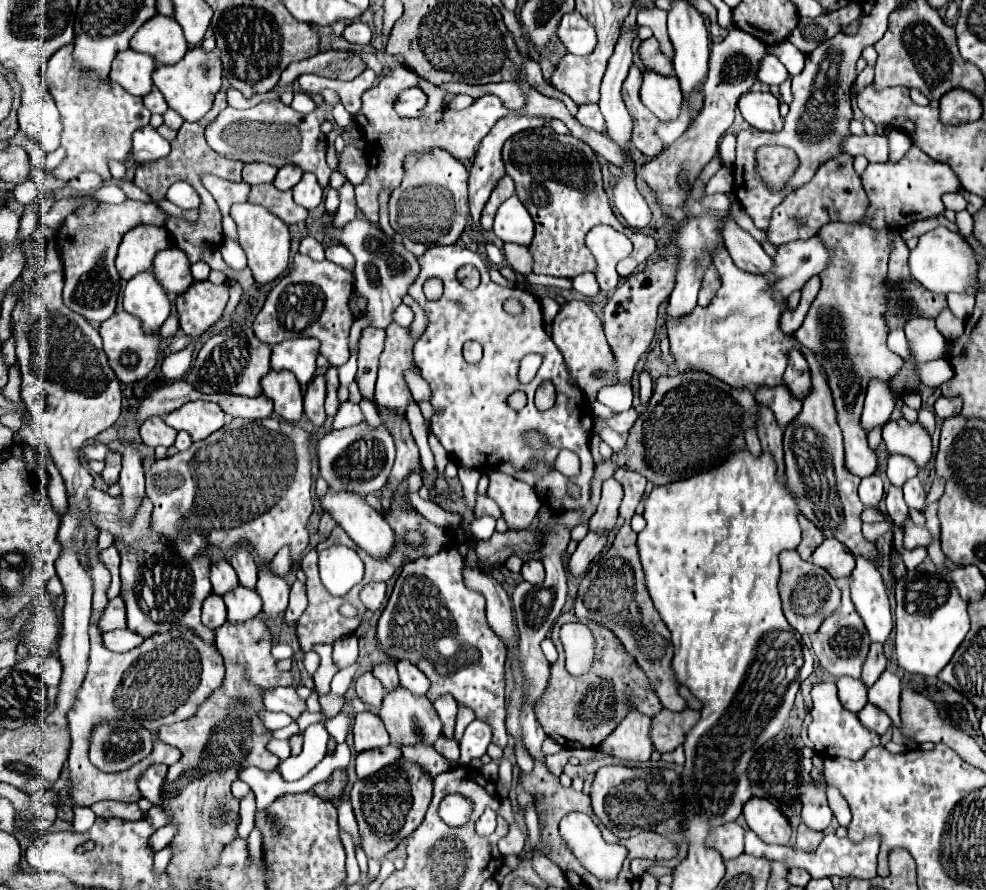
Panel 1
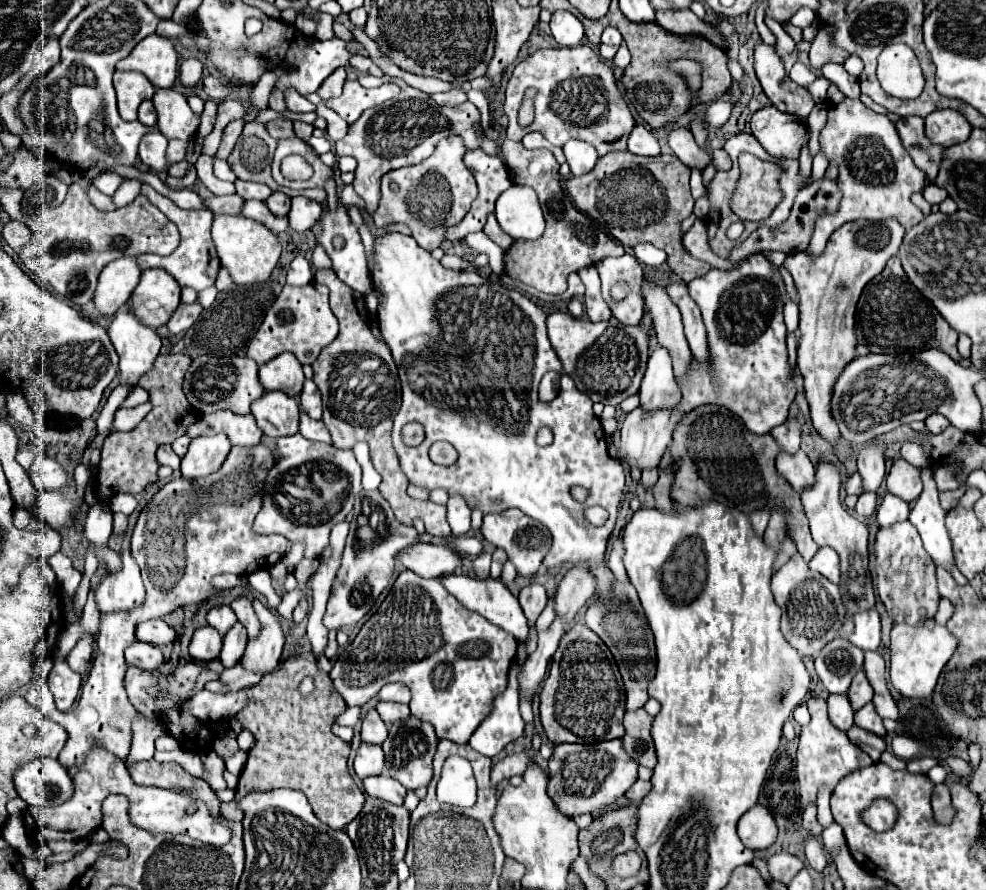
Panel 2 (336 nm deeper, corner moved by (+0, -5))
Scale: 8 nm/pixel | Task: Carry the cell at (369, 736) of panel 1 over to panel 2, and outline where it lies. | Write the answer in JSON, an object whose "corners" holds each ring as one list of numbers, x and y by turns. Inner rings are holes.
{"corners":[[362,743,356,759,354,759,354,771,360,779,372,777,372,775,380,775,384,769,384,753,380,745,366,745]]}

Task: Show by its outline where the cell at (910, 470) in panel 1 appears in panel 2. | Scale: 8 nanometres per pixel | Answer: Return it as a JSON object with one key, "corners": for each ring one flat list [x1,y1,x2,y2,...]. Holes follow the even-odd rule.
{"corners":[[886,493,884,499,882,499,880,509,876,511,876,521,878,521,880,527,890,527,894,523,906,521,908,511,910,511,910,507,904,501,898,501,898,497]]}

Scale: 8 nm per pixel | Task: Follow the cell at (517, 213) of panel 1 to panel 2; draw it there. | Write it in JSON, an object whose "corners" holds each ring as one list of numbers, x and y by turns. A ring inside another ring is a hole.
{"corners":[[510,185,496,201,496,219,512,239,538,239,544,233,544,215,534,189]]}

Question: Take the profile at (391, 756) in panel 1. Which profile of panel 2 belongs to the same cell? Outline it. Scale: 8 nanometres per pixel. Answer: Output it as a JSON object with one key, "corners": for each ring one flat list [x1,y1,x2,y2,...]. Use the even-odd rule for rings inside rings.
{"corners":[[378,775,378,777,368,777,364,781,364,791,370,795,370,797,376,797,376,799,384,799,388,803,394,803,394,805,402,805,404,797,406,797,406,789,402,785,398,785,398,781,386,777,386,775]]}

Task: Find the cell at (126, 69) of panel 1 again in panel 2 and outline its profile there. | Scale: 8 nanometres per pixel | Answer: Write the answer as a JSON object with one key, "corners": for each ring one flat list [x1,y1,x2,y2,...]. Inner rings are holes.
{"corners":[[116,71,114,89,118,97,118,111,124,121,134,121,138,105,152,99,156,93,156,87,144,75,134,71]]}

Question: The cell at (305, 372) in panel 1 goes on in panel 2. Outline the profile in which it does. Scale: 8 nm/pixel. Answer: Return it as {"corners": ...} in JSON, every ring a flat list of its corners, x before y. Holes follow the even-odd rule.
{"corners":[[282,353,260,365,258,377,266,391,284,391,290,397,296,397,304,385,302,365,292,353]]}

